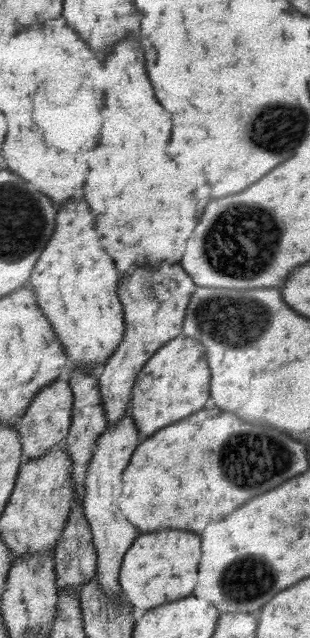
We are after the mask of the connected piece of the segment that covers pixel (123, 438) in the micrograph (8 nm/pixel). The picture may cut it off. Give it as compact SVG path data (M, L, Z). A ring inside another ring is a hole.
M129 409L119 424L107 428L103 432L102 437L98 440L97 449L94 450L89 469L87 469L87 494L83 501L85 516L91 524L93 542L95 542L99 558L96 575L99 576L99 584L101 584L103 592L107 592L109 596L113 596L117 600L123 592L120 575L125 553L127 553L127 549L131 549L131 545L139 537L139 529L123 515L123 511L119 507L119 497L123 493L123 473L129 467L129 461L131 461L135 449L139 447L139 443L141 443L141 433L139 433L137 423Z

